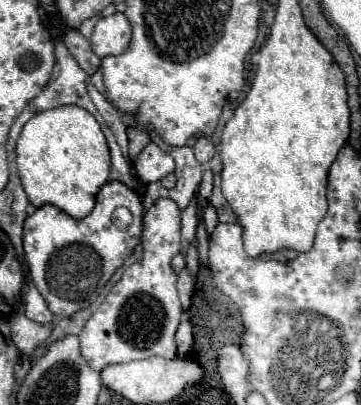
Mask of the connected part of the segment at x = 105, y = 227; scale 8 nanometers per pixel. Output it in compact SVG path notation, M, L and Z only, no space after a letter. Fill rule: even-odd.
M107 181L97 193L93 211L83 219L73 219L55 205L43 205L25 219L25 261L29 265L29 273L37 291L43 295L53 315L69 317L89 307L91 293L111 279L115 269L121 267L123 257L129 255L139 243L141 217L143 207L139 193L135 189L129 189L121 181ZM117 207L127 207L133 215L133 223L127 229L117 229L113 225L111 215Z

